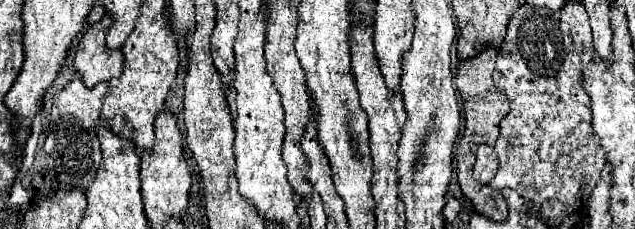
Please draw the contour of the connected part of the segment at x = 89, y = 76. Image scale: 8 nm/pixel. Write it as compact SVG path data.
M110 20L96 22L80 40L74 52L74 70L86 88L98 82L108 82L122 74L122 54L120 50L104 50L104 34Z

